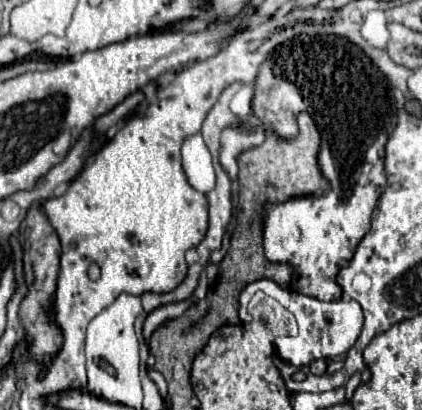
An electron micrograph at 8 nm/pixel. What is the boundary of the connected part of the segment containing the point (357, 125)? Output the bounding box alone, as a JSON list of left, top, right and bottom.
[252,34,398,300]

